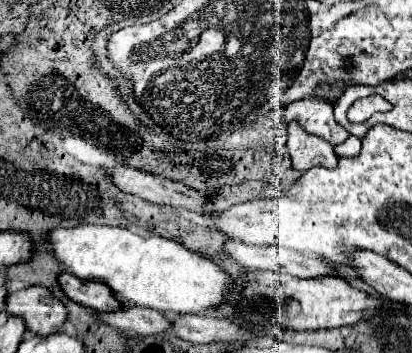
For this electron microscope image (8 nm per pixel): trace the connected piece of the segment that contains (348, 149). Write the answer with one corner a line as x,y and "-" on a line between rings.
351,135
347,141
335,146
335,155
337,155
337,157
359,155
359,147
361,147
361,141
359,141
359,138

